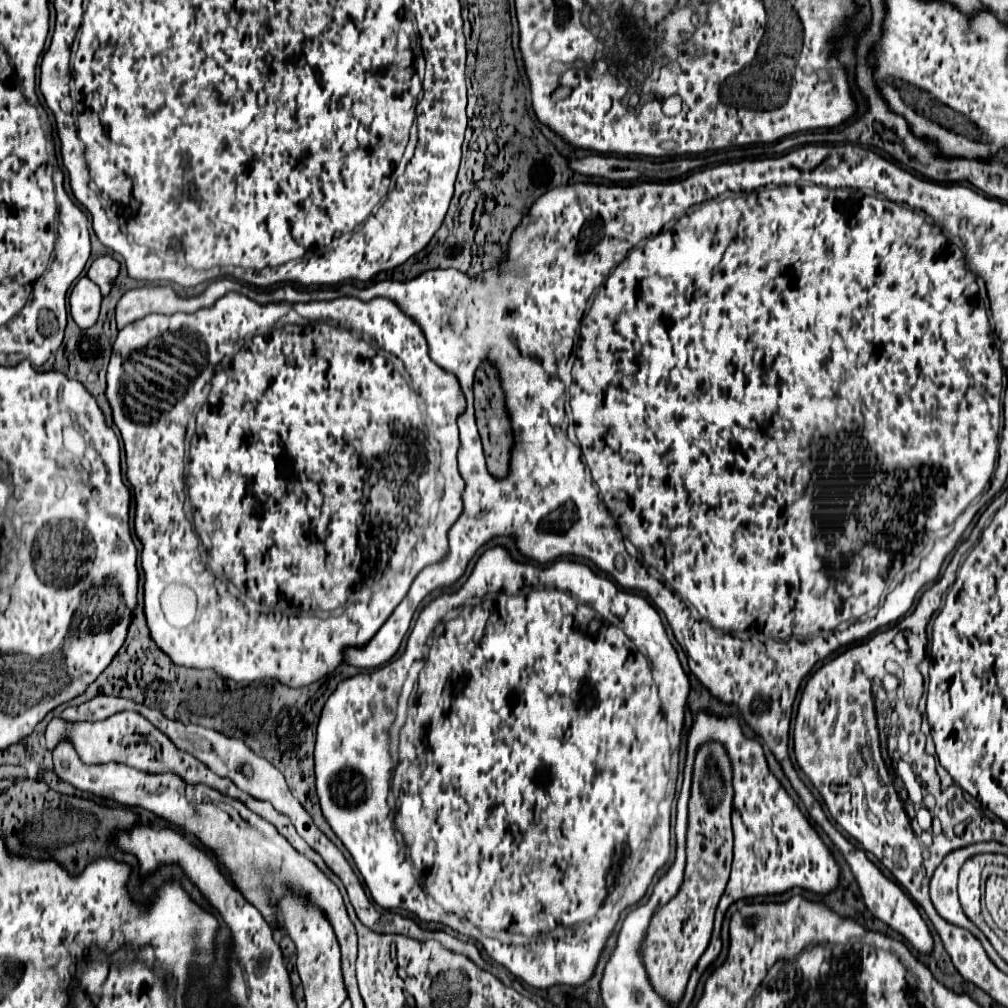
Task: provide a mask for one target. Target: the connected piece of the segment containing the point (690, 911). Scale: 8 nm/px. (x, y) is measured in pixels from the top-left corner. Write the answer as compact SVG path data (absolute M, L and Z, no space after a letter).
M705 744L699 750L693 772L685 880L679 894L667 906L655 912L647 940L643 944L643 958L647 972L651 976L651 984L669 1002L681 1000L689 974L709 944L715 908L729 880L731 858L733 858L733 832L731 832L729 758L721 744Z

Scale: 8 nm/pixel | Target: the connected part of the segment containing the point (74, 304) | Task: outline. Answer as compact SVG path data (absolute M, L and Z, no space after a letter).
M79 278L69 296L71 316L79 328L91 328L97 322L99 306L101 306L101 292L99 288L87 278Z

